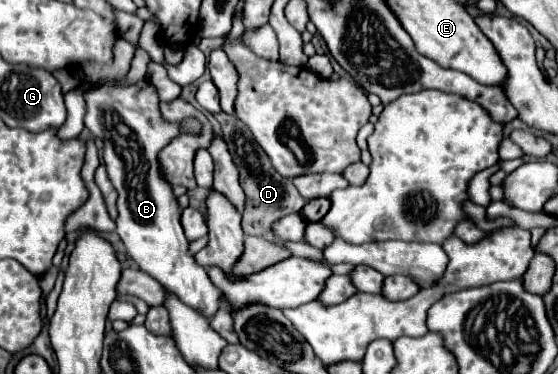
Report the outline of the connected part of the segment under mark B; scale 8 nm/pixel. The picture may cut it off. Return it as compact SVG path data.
M138 81L136 85L100 85L100 87L92 87L90 91L84 91L84 101L86 101L86 117L84 117L84 125L90 129L90 133L94 137L102 137L104 141L104 167L108 173L108 179L112 181L112 185L118 191L118 235L124 243L124 253L136 263L136 267L144 273L148 273L150 277L154 277L156 281L160 281L168 291L172 291L182 303L186 303L188 307L200 311L204 317L214 315L214 311L218 311L220 307L220 289L214 287L214 283L210 281L208 273L204 267L200 267L194 261L194 255L190 253L190 241L184 235L184 229L180 225L180 215L182 209L178 205L178 199L174 197L172 185L164 179L162 171L160 171L160 163L158 163L158 153L162 151L162 147L166 147L170 143L170 139L182 135L182 133L190 133L190 135L200 135L202 133L202 123L194 117L184 119L182 123L168 123L162 119L160 113L160 99L156 93L156 87L150 81Z

